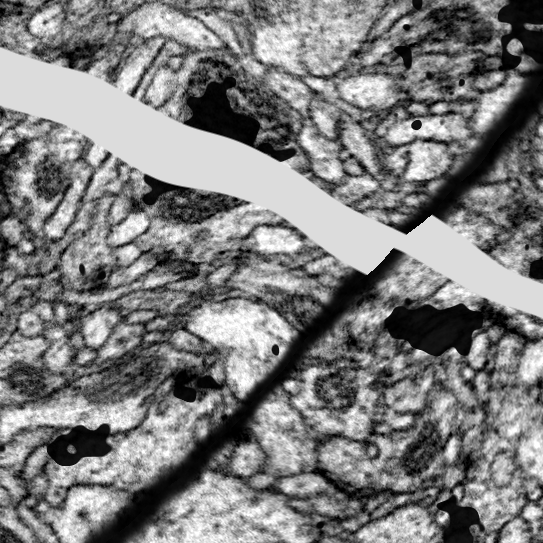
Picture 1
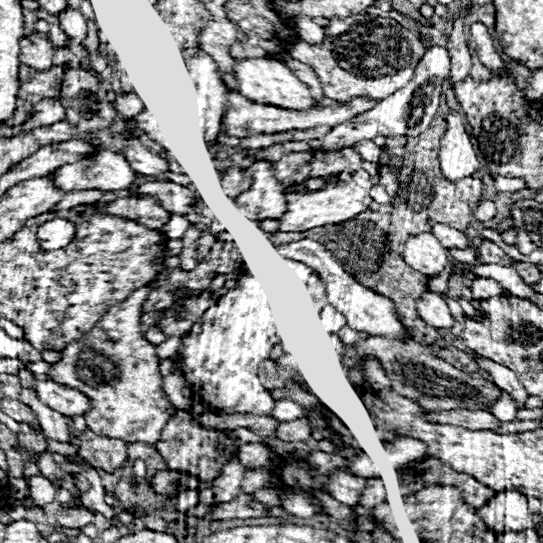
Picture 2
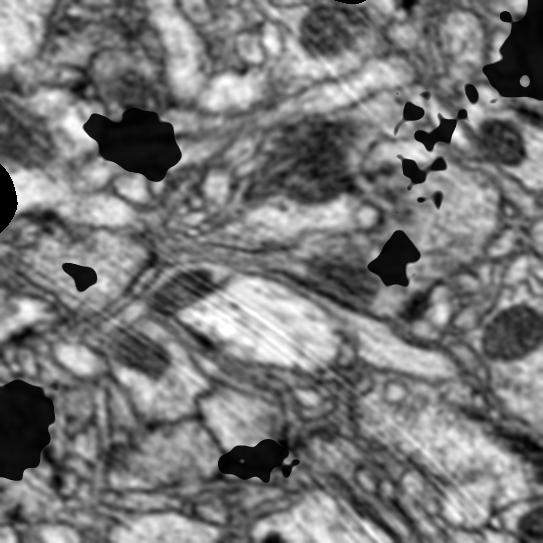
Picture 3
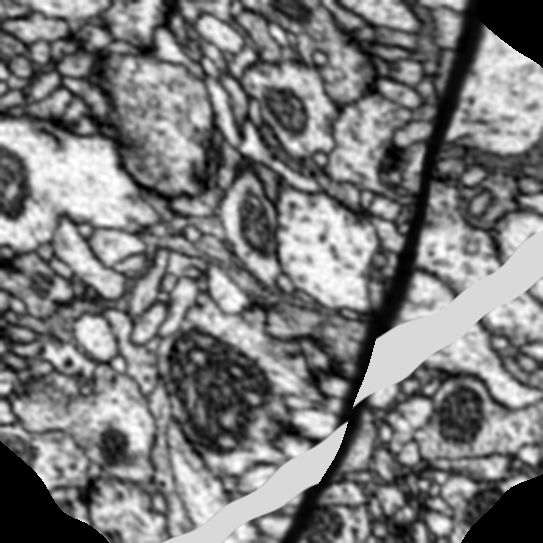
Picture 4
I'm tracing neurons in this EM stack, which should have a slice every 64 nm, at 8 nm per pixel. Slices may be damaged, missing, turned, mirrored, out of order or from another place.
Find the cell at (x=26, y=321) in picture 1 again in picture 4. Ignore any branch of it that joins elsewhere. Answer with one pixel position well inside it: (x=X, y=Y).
(x=408, y=455)

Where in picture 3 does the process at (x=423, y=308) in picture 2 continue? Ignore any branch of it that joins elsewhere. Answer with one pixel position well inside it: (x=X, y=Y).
(x=439, y=313)

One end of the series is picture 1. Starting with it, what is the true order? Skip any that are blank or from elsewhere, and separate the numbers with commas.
1, 4, 3, 2

